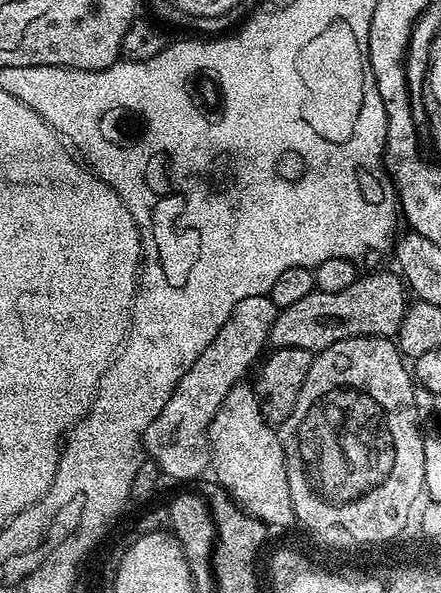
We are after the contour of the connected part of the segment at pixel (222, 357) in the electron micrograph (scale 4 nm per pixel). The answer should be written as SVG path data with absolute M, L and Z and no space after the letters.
M268 295L237 302L233 314L229 314L217 338L213 338L213 342L209 342L209 346L201 350L197 362L193 362L193 366L185 370L157 418L149 422L149 426L143 431L143 451L164 477L167 475L175 480L191 480L194 476L202 477L202 472L208 471L211 463L211 440L207 437L207 430L211 427L213 414L217 412L231 387L246 377L243 375L246 374L247 367L249 372L260 357L259 350L268 341L276 315L277 309Z

